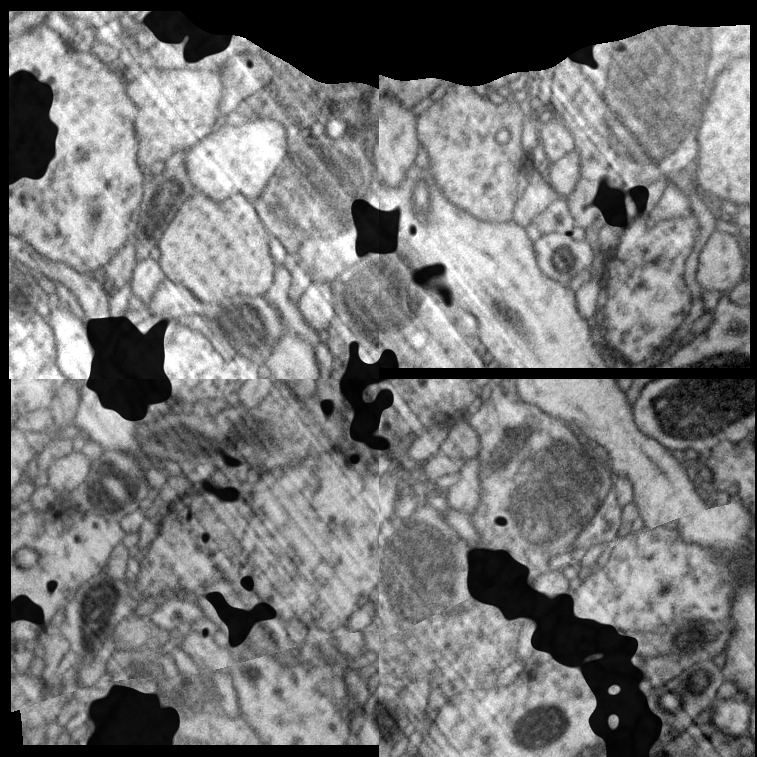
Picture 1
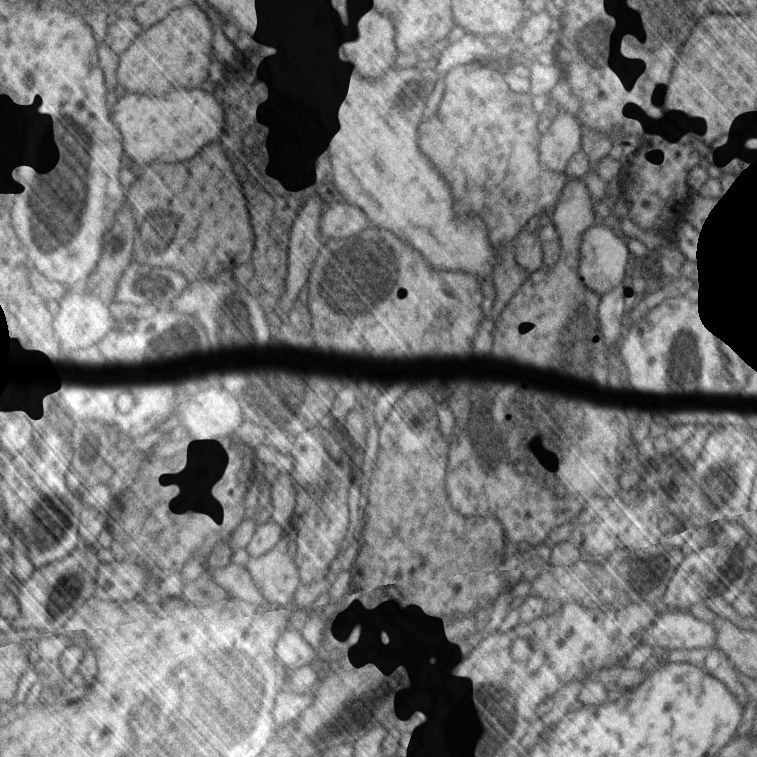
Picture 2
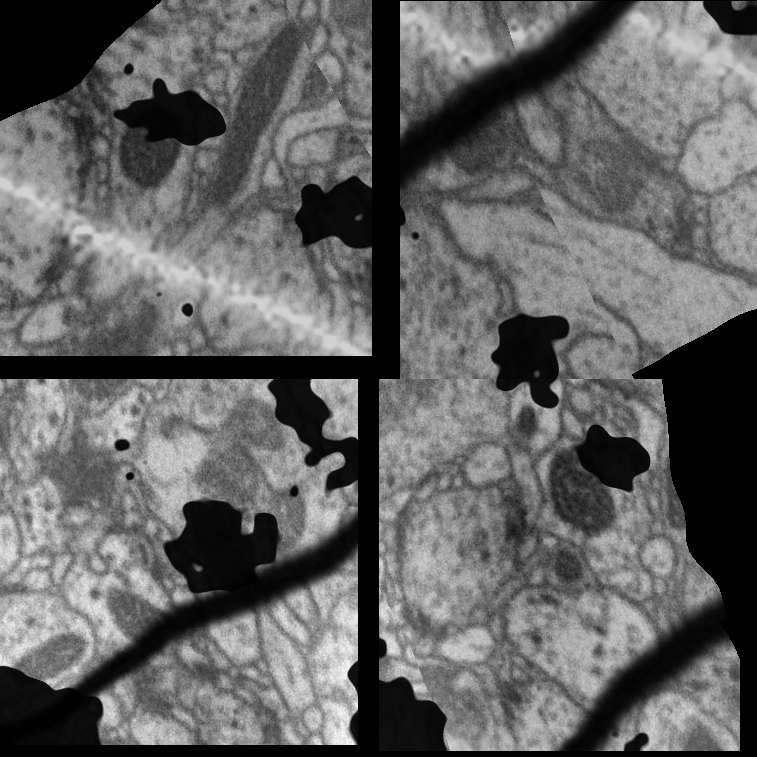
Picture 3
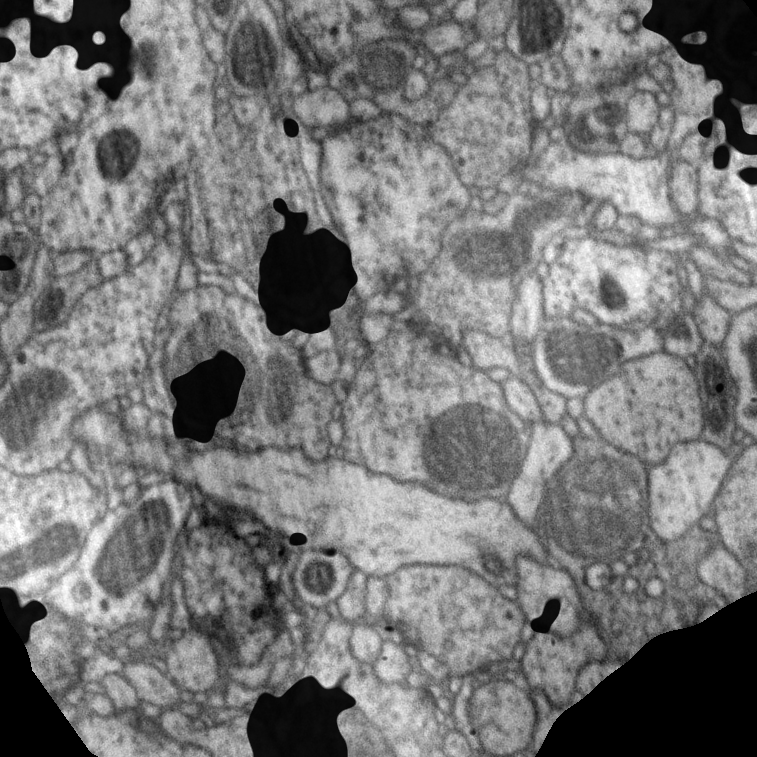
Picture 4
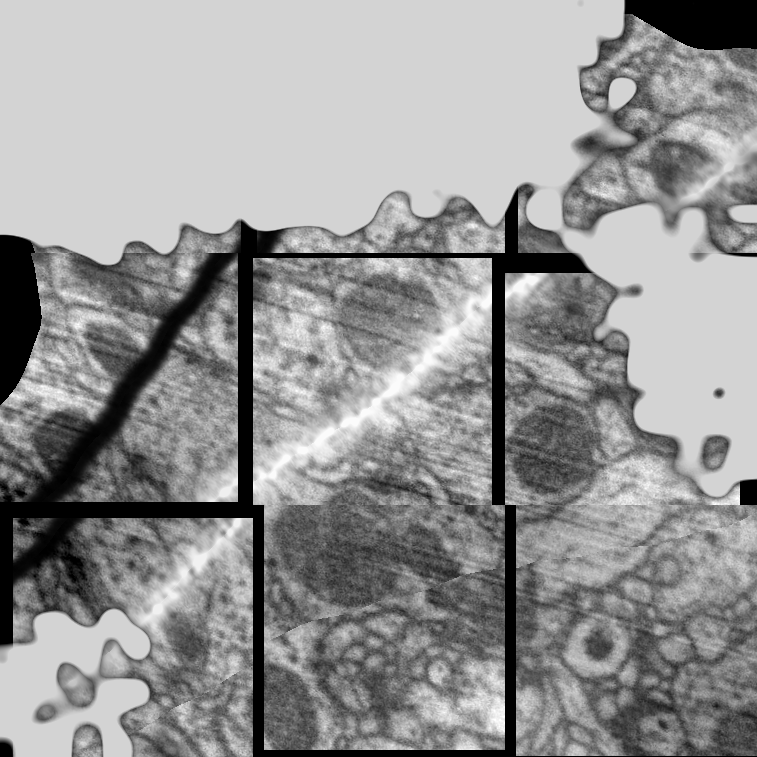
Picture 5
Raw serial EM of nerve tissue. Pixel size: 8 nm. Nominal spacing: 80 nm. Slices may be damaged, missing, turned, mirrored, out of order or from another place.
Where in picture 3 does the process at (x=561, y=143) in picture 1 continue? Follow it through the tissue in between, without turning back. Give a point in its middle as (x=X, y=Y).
(x=340, y=733)

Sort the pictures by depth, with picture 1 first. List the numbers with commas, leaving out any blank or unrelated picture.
1, 4, 5, 2, 3

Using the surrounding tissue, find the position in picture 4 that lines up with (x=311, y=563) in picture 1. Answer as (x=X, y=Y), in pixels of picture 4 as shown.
(x=386, y=174)

